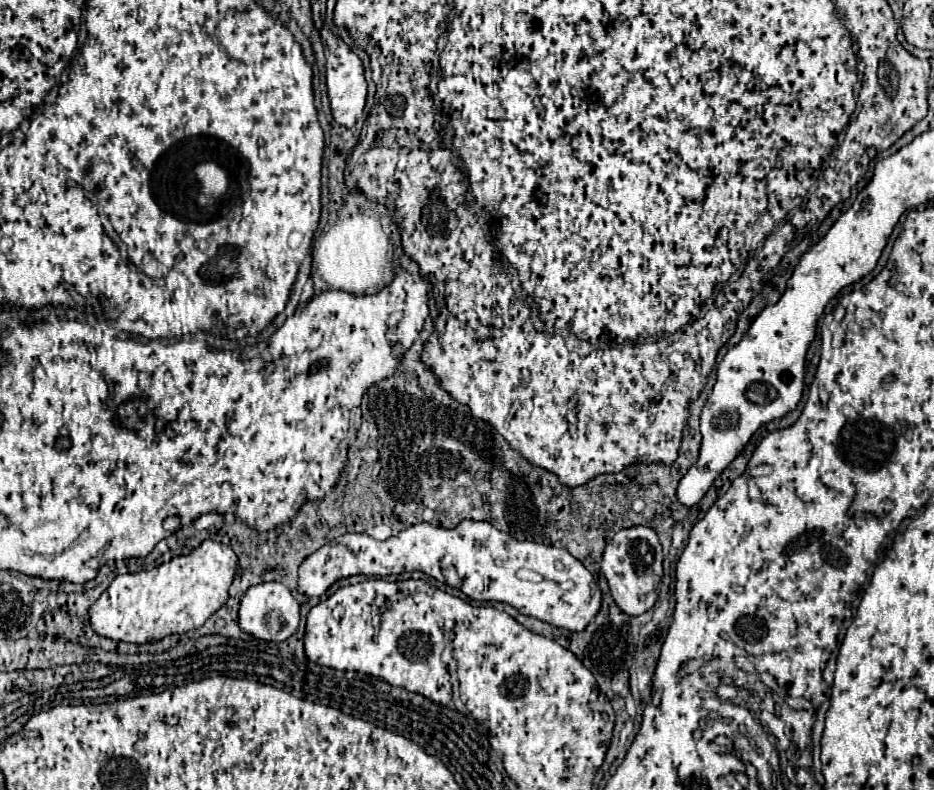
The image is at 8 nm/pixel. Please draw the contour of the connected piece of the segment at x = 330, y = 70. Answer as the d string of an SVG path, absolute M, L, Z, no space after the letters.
M339 38L339 40L327 40L327 92L331 100L331 112L337 124L341 126L355 126L355 122L363 116L365 98L367 98L367 80L363 70L363 60Z

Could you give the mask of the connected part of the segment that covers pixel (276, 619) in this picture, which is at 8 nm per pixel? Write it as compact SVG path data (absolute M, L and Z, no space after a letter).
M265 582L265 584L251 586L241 598L239 626L241 626L241 630L253 634L259 640L283 642L299 626L299 602L293 598L289 588L281 582Z

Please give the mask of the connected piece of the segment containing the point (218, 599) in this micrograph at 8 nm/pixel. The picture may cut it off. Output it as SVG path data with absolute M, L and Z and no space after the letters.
M205 540L189 556L177 556L149 572L117 576L91 606L91 626L99 636L131 644L185 634L203 626L229 600L229 586L237 568L239 560L231 546Z

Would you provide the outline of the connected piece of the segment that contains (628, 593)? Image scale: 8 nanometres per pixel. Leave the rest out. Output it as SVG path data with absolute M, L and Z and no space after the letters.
M631 526L625 530L619 530L605 546L603 560L601 560L601 572L605 574L609 582L609 590L617 606L629 614L639 616L645 614L649 608L653 608L657 600L657 584L663 576L663 554L657 534L647 526Z

